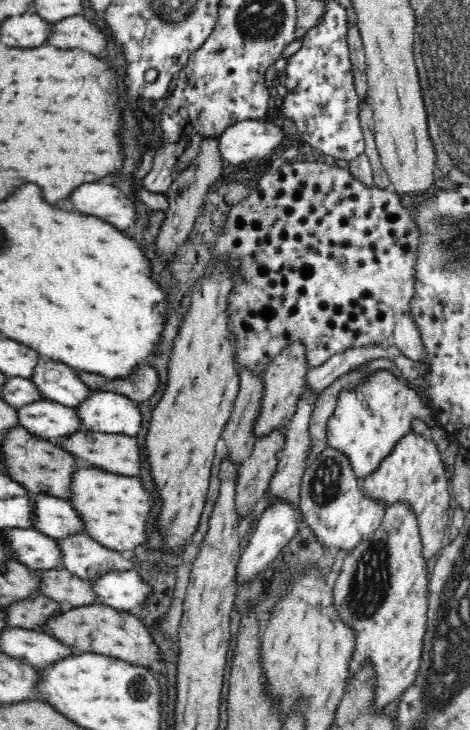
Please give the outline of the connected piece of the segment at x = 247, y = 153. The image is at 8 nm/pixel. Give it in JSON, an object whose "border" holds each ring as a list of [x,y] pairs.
{"border":[[[258,120],[232,124],[216,140],[223,159],[239,166],[258,160],[272,161],[272,154],[280,155],[279,149],[289,142],[282,128]]]}

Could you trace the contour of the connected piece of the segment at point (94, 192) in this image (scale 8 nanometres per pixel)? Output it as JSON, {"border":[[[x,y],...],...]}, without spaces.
{"border":[[[82,184],[70,196],[76,210],[108,220],[123,232],[130,232],[138,220],[136,204],[110,184]]]}

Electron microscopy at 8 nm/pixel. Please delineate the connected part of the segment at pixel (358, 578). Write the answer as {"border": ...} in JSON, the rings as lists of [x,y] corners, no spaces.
{"border":[[[398,501],[391,504],[385,510],[385,514],[381,520],[380,526],[369,536],[368,539],[360,540],[360,542],[350,550],[350,554],[344,559],[340,574],[337,575],[337,579],[332,589],[332,599],[334,599],[334,607],[338,611],[339,620],[350,625],[354,629],[354,652],[352,652],[352,660],[350,660],[350,670],[348,670],[348,680],[353,677],[353,674],[366,663],[372,663],[374,671],[376,671],[376,688],[374,688],[374,707],[382,710],[386,704],[396,700],[400,694],[414,684],[414,678],[416,678],[416,672],[420,666],[420,658],[422,656],[423,640],[426,634],[427,624],[427,610],[429,606],[428,594],[429,590],[429,572],[430,562],[424,559],[422,555],[422,539],[420,539],[420,529],[418,528],[418,521],[416,520],[416,513],[412,509],[412,505],[408,505],[408,501]]]}

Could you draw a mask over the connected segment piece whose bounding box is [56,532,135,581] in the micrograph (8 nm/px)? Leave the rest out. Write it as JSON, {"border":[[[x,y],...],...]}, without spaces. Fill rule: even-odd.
{"border":[[[84,533],[56,539],[60,545],[65,570],[89,581],[111,571],[135,571],[135,562],[129,555],[106,548]]]}

